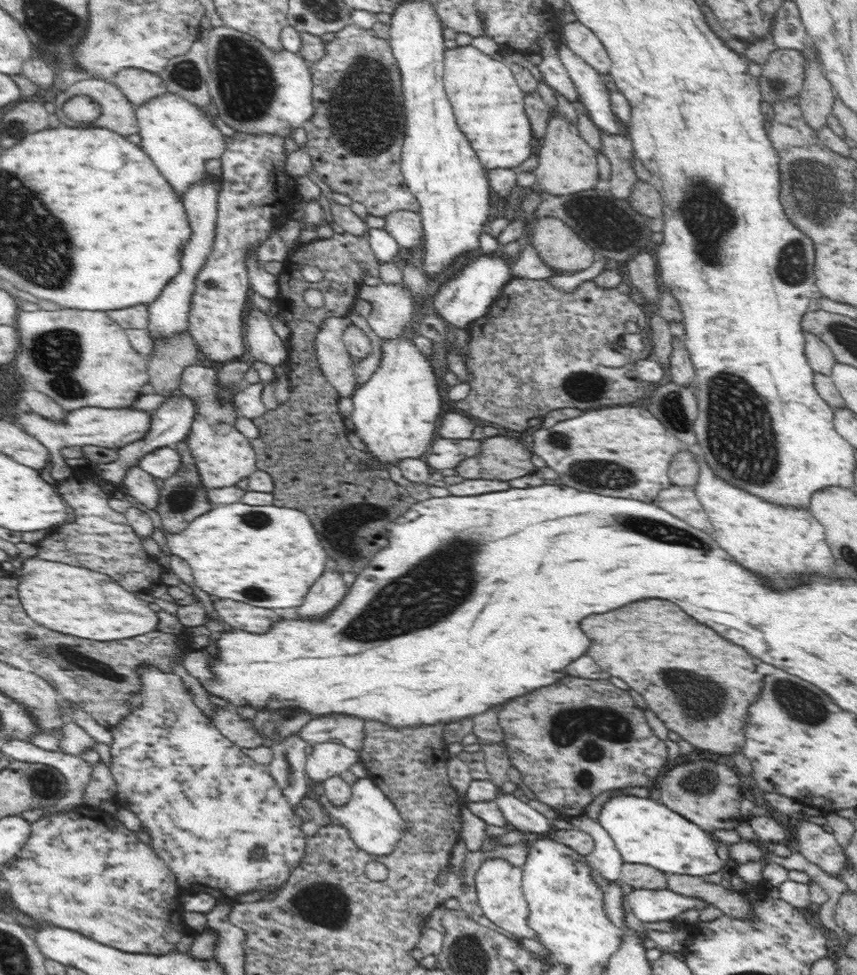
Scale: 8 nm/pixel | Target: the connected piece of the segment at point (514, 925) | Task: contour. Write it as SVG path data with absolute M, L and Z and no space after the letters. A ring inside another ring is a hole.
M492 858L482 862L475 877L475 890L479 906L484 916L496 926L520 938L538 940L538 933L529 927L529 904L522 893L522 871L520 866L512 866L507 860Z

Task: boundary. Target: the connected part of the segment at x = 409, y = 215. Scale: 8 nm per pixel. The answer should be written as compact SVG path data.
M392 211L383 218L383 229L396 240L401 250L408 250L422 243L423 226L418 212Z

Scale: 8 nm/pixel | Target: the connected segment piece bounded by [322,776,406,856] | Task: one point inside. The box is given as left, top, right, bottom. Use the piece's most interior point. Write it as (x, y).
(374, 822)

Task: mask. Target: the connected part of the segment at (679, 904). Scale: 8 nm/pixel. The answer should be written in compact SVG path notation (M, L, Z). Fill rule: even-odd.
M633 889L627 900L632 912L642 923L674 921L689 908L702 910L709 906L698 898L684 898L669 889Z

